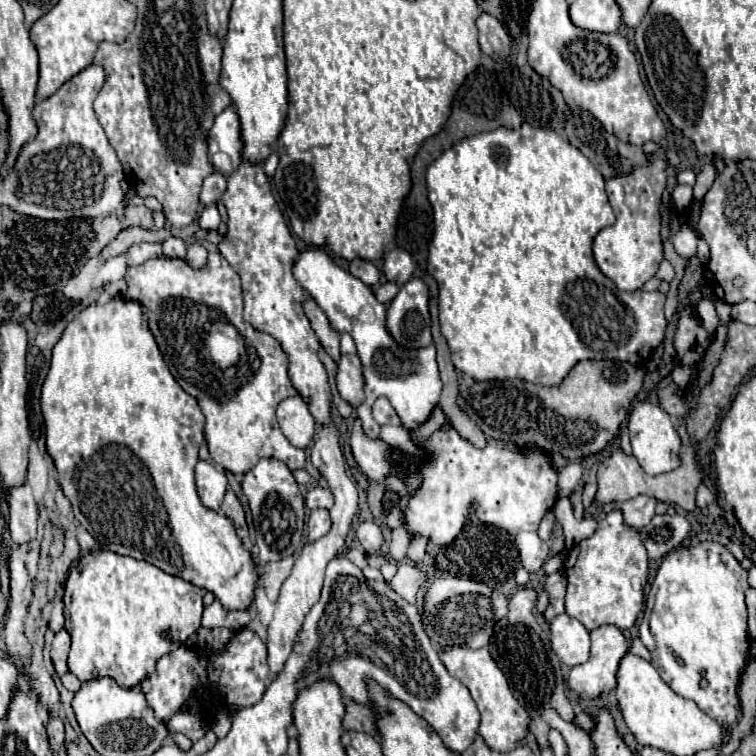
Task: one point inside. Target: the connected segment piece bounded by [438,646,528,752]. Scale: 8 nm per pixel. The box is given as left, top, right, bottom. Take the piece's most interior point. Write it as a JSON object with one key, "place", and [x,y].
{"place":[504,722]}

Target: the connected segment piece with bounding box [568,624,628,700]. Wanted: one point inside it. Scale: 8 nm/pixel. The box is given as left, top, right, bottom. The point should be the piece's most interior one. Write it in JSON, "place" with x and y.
{"place":[598,676]}

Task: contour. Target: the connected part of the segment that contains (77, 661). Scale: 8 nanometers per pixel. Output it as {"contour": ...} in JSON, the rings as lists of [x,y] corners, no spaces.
{"contour":[[[98,550],[68,574],[64,594],[66,630],[72,638],[68,668],[80,682],[110,676],[122,688],[138,686],[156,670],[160,656],[182,646],[200,626],[204,590],[160,568]]]}

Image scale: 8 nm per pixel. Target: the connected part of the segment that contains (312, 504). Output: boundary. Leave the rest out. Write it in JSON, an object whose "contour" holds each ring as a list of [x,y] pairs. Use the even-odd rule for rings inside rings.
{"contour":[[[310,488],[306,494],[306,506],[308,508],[332,508],[334,506],[334,494],[328,488]]]}

